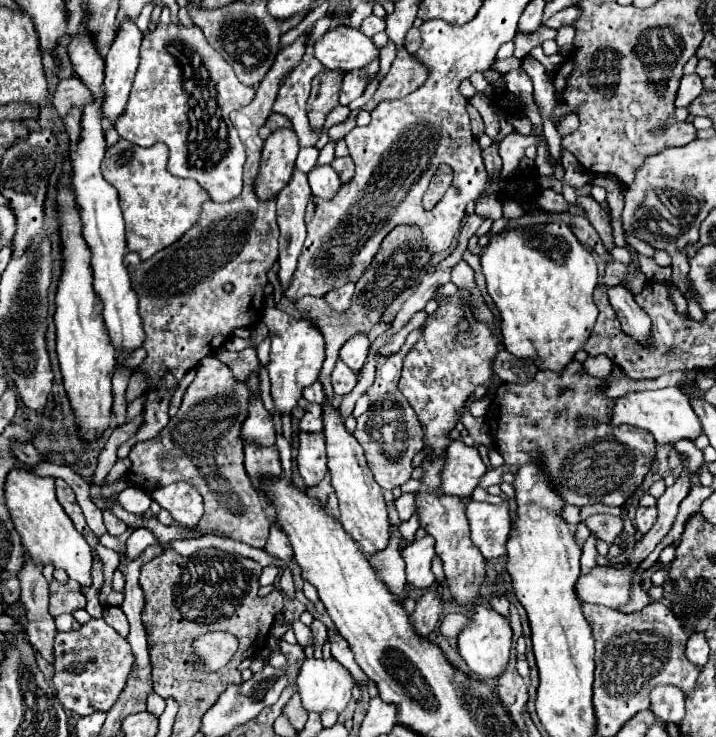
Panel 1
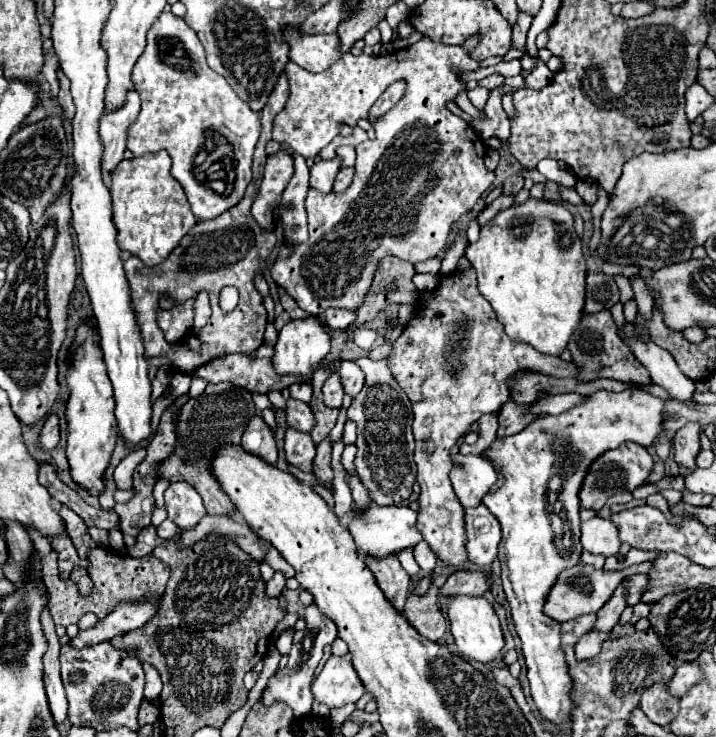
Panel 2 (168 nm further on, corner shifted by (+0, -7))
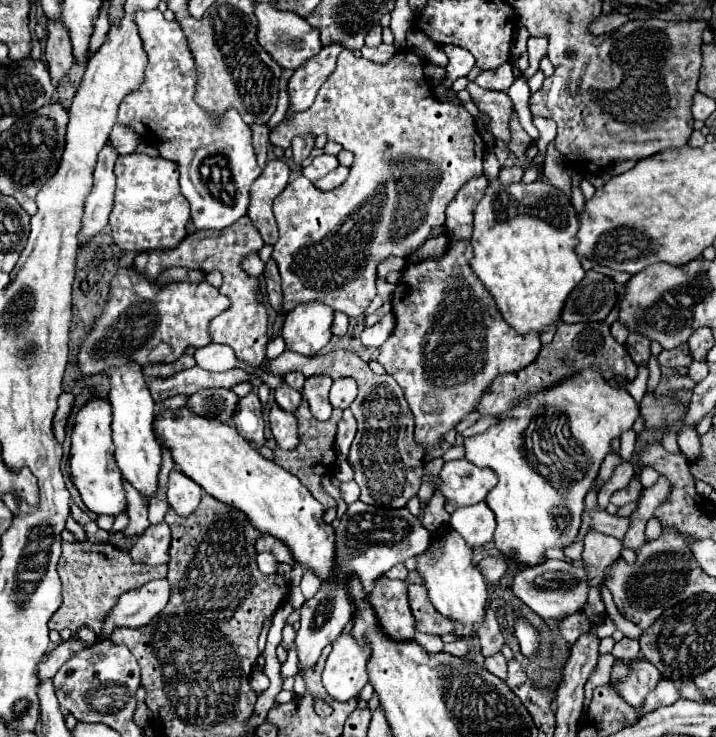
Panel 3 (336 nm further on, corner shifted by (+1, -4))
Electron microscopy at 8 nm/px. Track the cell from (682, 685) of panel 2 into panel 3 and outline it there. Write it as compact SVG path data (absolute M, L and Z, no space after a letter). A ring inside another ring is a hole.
M661 679L659 685L647 695L647 699L645 699L643 709L639 711L639 715L645 715L645 713L649 713L649 711L655 711L655 709L661 707L661 705L671 705L671 703L675 703L679 697L681 697L681 691L679 691L677 683L667 681L667 679Z

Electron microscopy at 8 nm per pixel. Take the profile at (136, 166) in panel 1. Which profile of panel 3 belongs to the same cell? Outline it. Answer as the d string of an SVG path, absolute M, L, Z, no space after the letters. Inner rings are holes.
M131 153L117 159L115 175L115 205L109 215L115 245L125 251L175 249L185 239L185 225L189 221L189 205L179 191L177 165L163 157Z

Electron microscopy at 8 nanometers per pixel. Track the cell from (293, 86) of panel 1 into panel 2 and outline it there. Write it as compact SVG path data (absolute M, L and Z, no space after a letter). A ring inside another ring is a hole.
M474 36L468 38L462 46L446 46L422 38L420 42L386 56L352 56L348 52L320 74L304 72L304 68L298 68L290 62L286 64L284 74L290 84L290 98L286 108L274 120L272 140L288 144L302 156L319 154L334 136L340 134L342 124L356 126L360 118L368 118L368 110L392 82L406 82L406 92L398 104L388 114L374 120L372 126L376 130L376 138L356 146L356 174L348 190L342 194L322 194L310 188L304 200L308 214L308 240L292 248L288 248L286 242L278 246L270 276L278 286L286 288L286 292L304 312L318 316L328 308L358 310L370 290L376 266L386 254L402 258L410 264L424 262L432 256L442 256L452 224L464 212L470 212L478 198L492 186L494 172L486 170L482 139L476 136L470 124L446 108L446 102L454 100L456 94L466 88L454 70L478 68L478 60L470 58L470 50L474 46Z

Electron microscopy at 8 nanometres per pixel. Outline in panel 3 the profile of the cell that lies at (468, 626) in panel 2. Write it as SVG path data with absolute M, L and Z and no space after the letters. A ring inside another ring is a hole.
M449 531L445 535L445 539L439 545L431 545L429 551L433 553L433 557L429 555L421 555L417 571L421 573L425 587L429 591L429 599L435 605L435 609L453 619L459 621L465 627L479 627L485 621L485 603L487 603L487 585L483 581L483 575L479 573L479 569L473 563L473 551L467 547L467 543L463 541L463 537L459 537L459 533Z

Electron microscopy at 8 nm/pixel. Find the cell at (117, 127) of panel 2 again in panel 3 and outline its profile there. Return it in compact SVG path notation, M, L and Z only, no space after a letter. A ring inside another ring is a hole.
M111 141L99 153L97 167L93 173L93 189L85 199L85 213L81 225L81 245L91 241L109 221L111 205L113 205L113 191L115 191L115 173L113 165L117 161L117 153L111 149Z

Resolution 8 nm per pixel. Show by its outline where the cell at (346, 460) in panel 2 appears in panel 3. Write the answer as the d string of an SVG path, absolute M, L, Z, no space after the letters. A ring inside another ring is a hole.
M349 481L349 483L341 483L341 495L347 503L353 503L359 499L359 485L355 481Z

